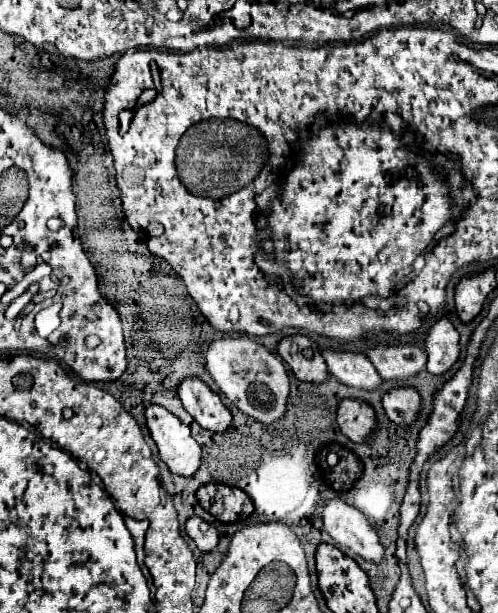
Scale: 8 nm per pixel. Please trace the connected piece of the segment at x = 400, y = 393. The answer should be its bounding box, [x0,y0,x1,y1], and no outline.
[383,388,421,424]

